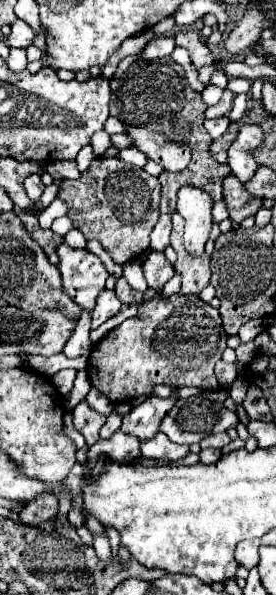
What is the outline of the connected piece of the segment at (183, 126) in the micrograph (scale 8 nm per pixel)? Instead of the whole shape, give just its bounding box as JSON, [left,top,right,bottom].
[110,57,230,213]

